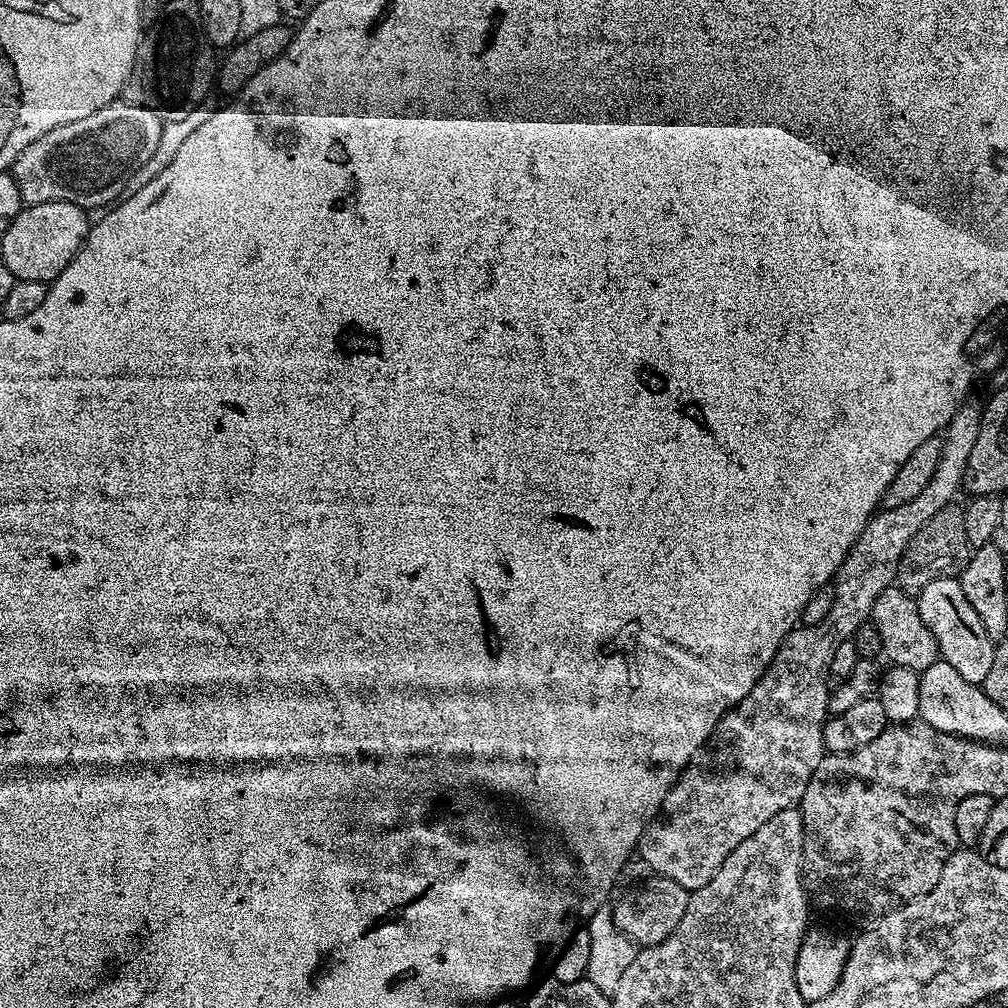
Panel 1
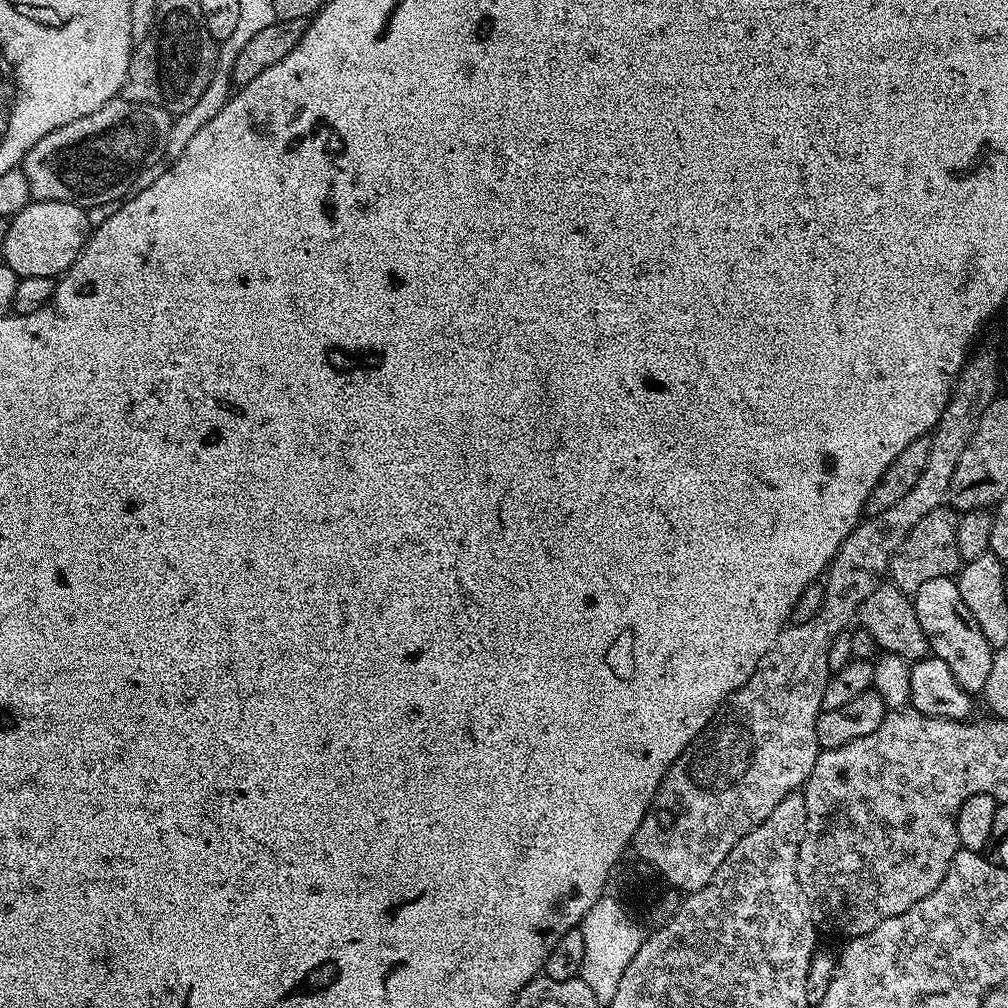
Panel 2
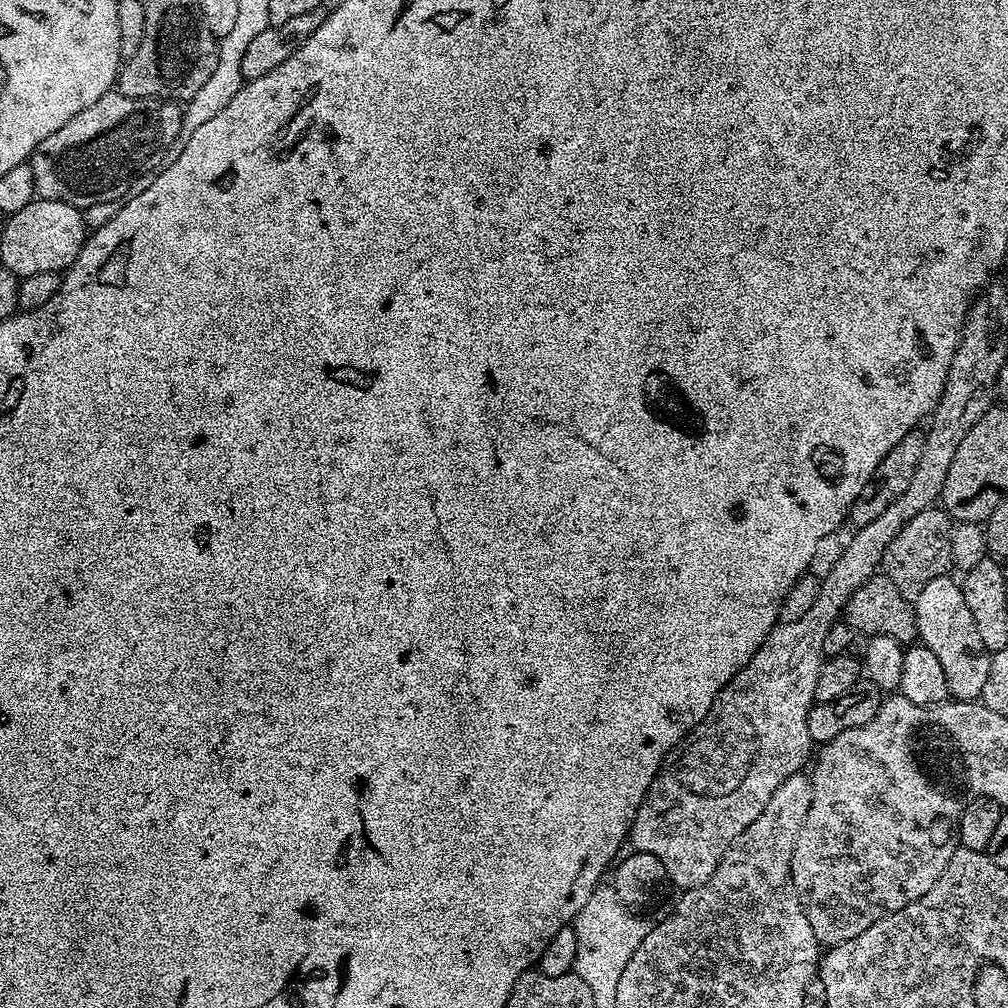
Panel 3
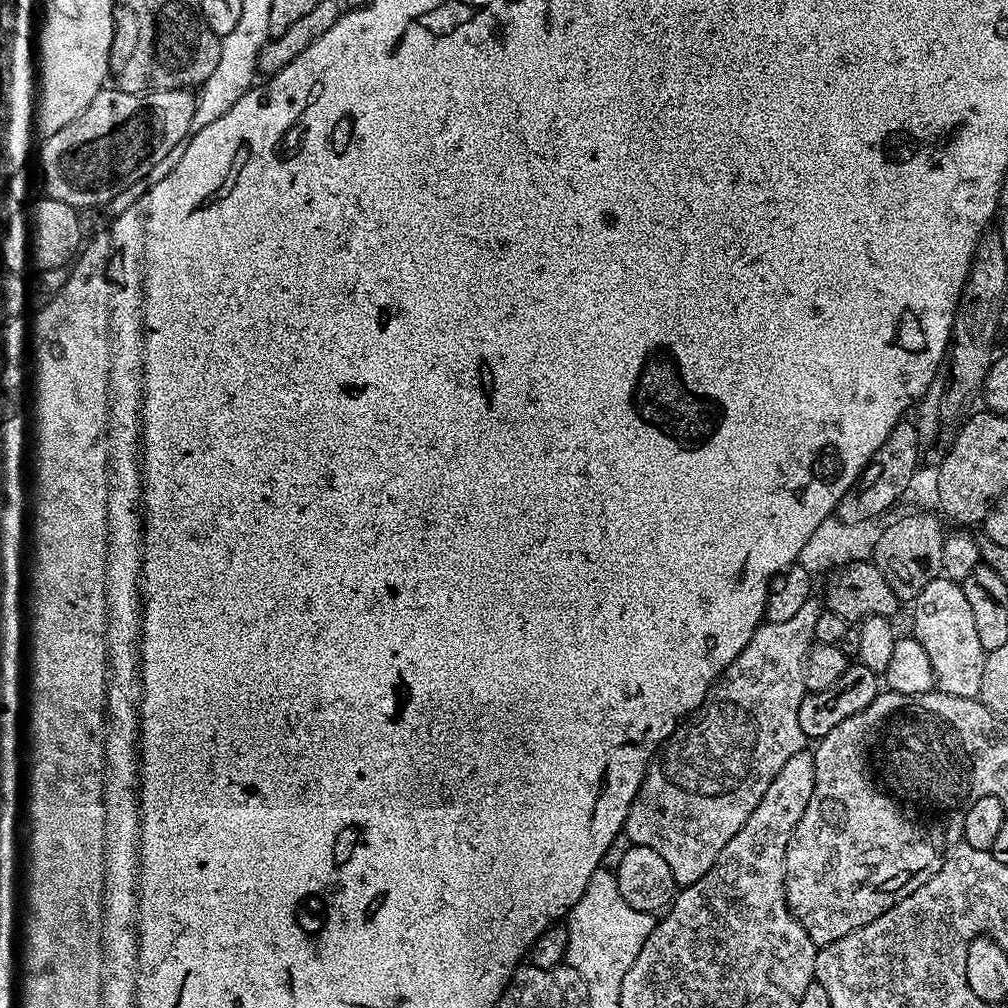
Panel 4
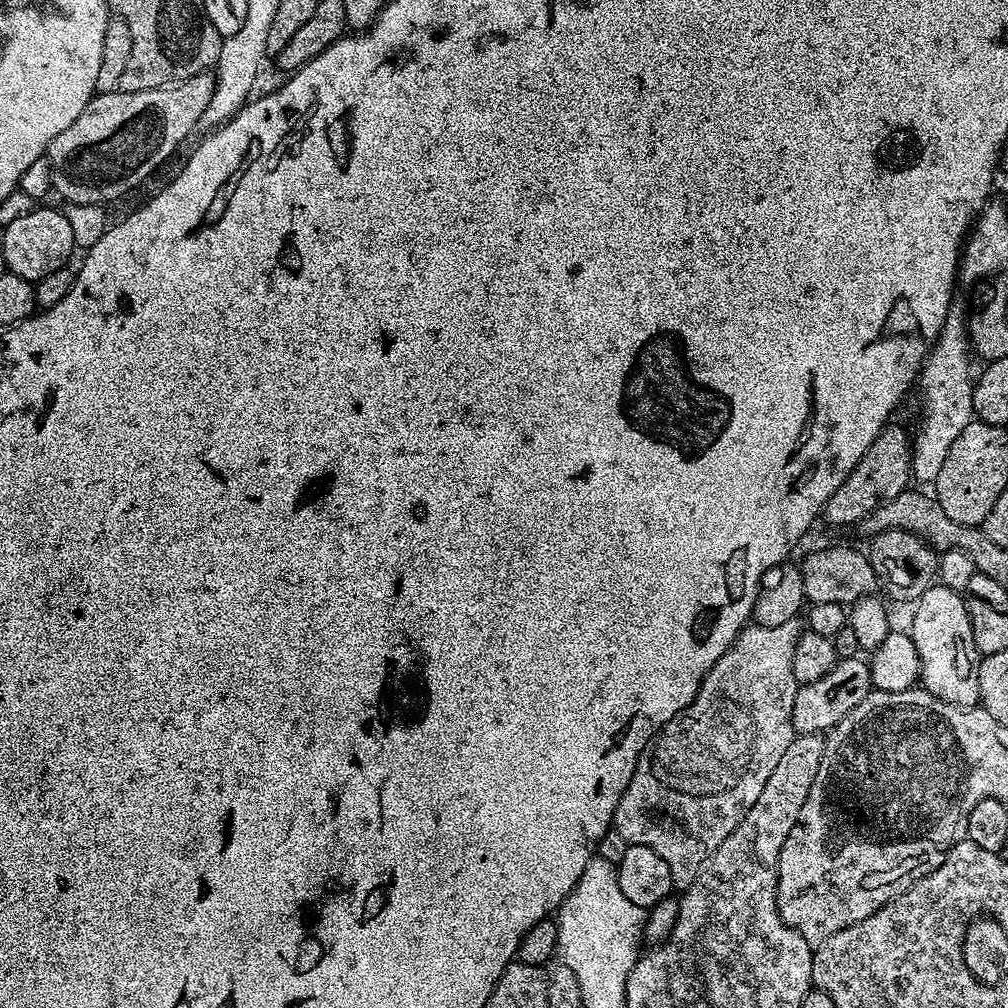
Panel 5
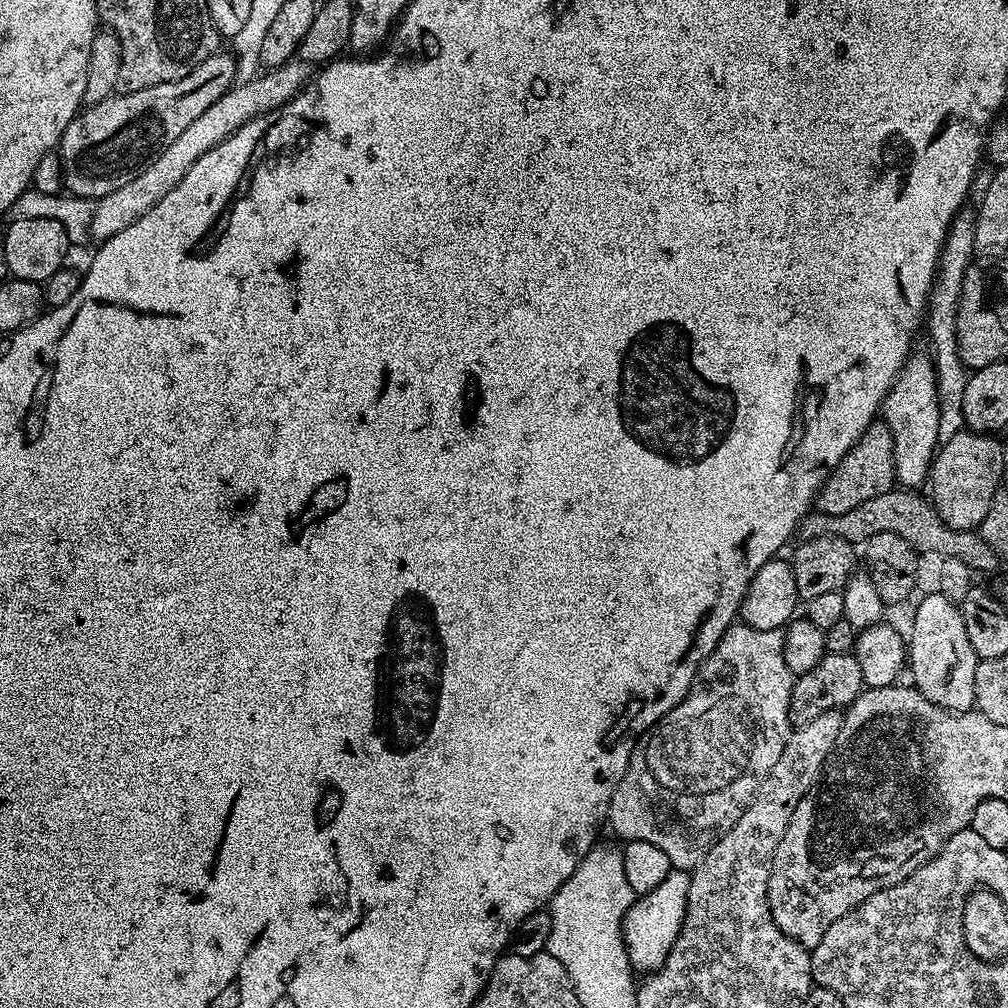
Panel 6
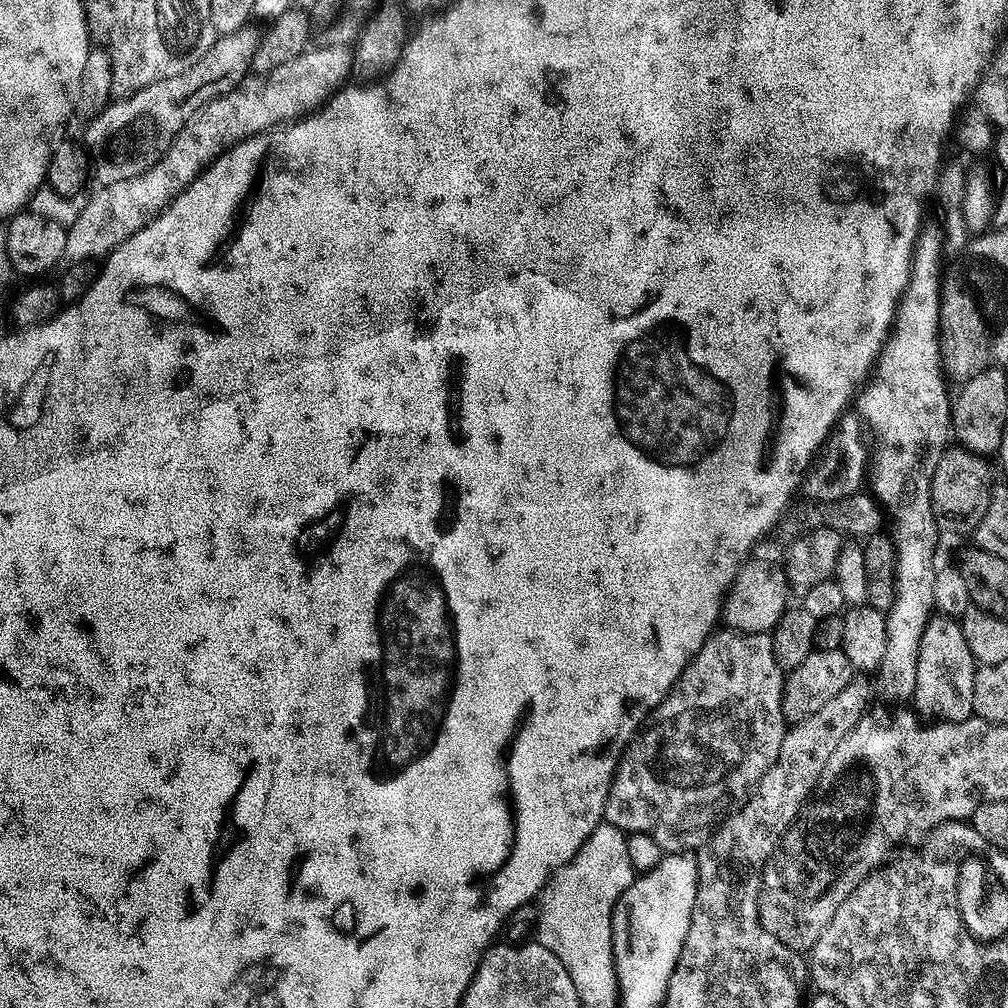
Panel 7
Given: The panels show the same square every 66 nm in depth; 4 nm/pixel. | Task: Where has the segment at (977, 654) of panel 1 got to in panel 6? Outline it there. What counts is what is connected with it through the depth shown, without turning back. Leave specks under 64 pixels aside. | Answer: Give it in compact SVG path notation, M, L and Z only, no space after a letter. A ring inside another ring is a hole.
M938 590L921 598L912 616L912 637L909 635L906 640L906 656L910 661L910 672L912 668L911 683L927 700L948 712L966 712L975 705L977 658L957 601L946 598Z

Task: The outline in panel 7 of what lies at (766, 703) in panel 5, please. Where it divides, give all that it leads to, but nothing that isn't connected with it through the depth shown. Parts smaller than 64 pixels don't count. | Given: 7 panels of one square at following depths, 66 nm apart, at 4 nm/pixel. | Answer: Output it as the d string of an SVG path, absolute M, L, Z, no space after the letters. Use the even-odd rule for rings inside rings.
M735 630L713 632L702 646L702 650L698 650L698 654L693 656L691 662L685 666L684 673L680 675L680 681L672 687L672 691L668 693L663 702L652 711L650 722L645 723L626 746L624 757L620 759L620 765L616 767L616 777L612 780L610 794L606 798L604 820L626 834L649 835L664 854L692 854L699 850L711 838L724 817L729 815L755 789L762 774L766 774L774 758L778 758L778 750L782 750L782 738L786 731L782 714L782 690L785 675L785 669L780 668L774 658L771 635L763 632Z

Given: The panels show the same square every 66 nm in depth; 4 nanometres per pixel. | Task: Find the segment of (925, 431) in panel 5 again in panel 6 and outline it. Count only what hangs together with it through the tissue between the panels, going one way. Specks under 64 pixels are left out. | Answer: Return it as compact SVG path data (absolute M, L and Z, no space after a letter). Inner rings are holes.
M961 211L953 220L940 254L937 278L933 281L932 294L926 316L926 332L930 334L932 349L930 355L936 370L936 384L939 387L940 420L939 432L943 441L949 440L964 427L962 399L968 382L969 371L961 361L957 340L957 310L960 306L962 282L965 272L974 262L976 255L976 233L973 215Z

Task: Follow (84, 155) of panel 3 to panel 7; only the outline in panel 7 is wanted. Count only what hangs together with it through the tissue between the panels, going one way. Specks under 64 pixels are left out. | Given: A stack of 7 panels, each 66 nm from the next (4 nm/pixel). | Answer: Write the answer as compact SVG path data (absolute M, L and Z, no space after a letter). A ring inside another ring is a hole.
M241 30L232 36L217 36L214 46L210 46L190 70L154 82L132 96L113 99L108 107L91 117L84 132L83 148L87 163L88 160L92 163L91 179L93 176L95 183L103 186L150 170L150 166L166 154L182 126L186 126L202 106L234 90L249 75L258 40L248 34Z

